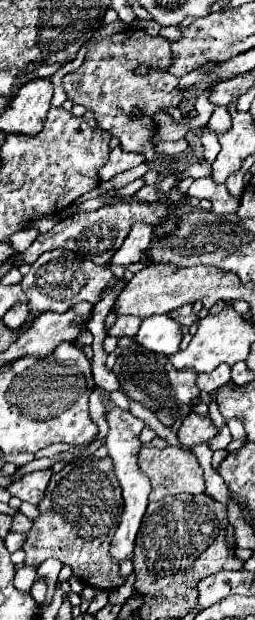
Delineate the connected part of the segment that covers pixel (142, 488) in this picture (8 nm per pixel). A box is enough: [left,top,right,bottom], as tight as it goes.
[97,387,151,563]

